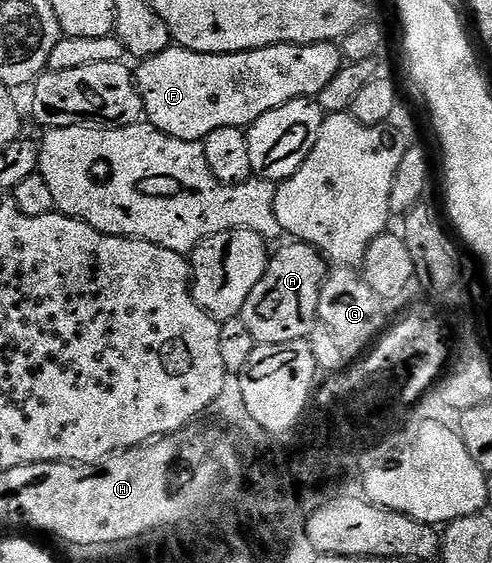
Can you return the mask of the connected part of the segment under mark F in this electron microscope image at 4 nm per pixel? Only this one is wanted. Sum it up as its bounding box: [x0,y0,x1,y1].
[136,41,344,141]

